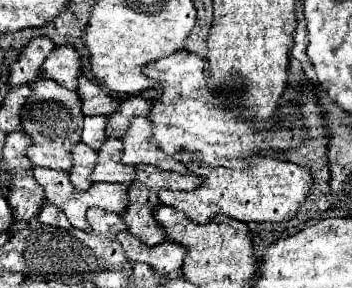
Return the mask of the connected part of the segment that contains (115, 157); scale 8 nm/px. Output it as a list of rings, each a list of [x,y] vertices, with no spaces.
[[[109,137],[105,145],[97,151],[97,163],[91,171],[91,181],[105,183],[131,183],[135,179],[133,167],[121,163],[123,143],[119,139]]]

